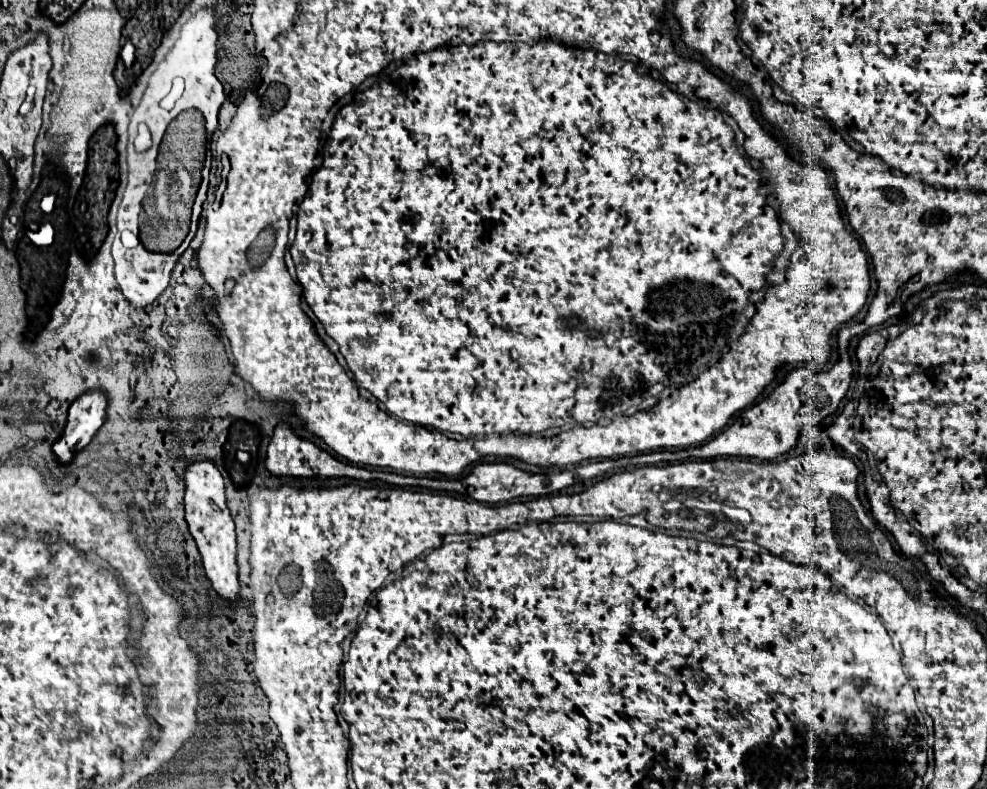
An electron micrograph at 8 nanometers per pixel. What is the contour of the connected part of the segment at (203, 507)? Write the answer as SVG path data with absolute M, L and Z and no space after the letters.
M195 460L185 468L183 480L185 480L185 520L201 552L205 574L211 580L213 588L225 600L235 600L239 592L237 562L235 562L235 548L237 548L235 524L225 504L225 484L223 484L221 472L211 460Z

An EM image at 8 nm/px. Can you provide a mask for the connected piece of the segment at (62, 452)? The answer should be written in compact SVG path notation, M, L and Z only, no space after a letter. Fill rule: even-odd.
M101 388L83 392L69 408L67 426L61 438L53 444L53 452L61 462L71 462L73 452L85 448L107 416L107 394Z

